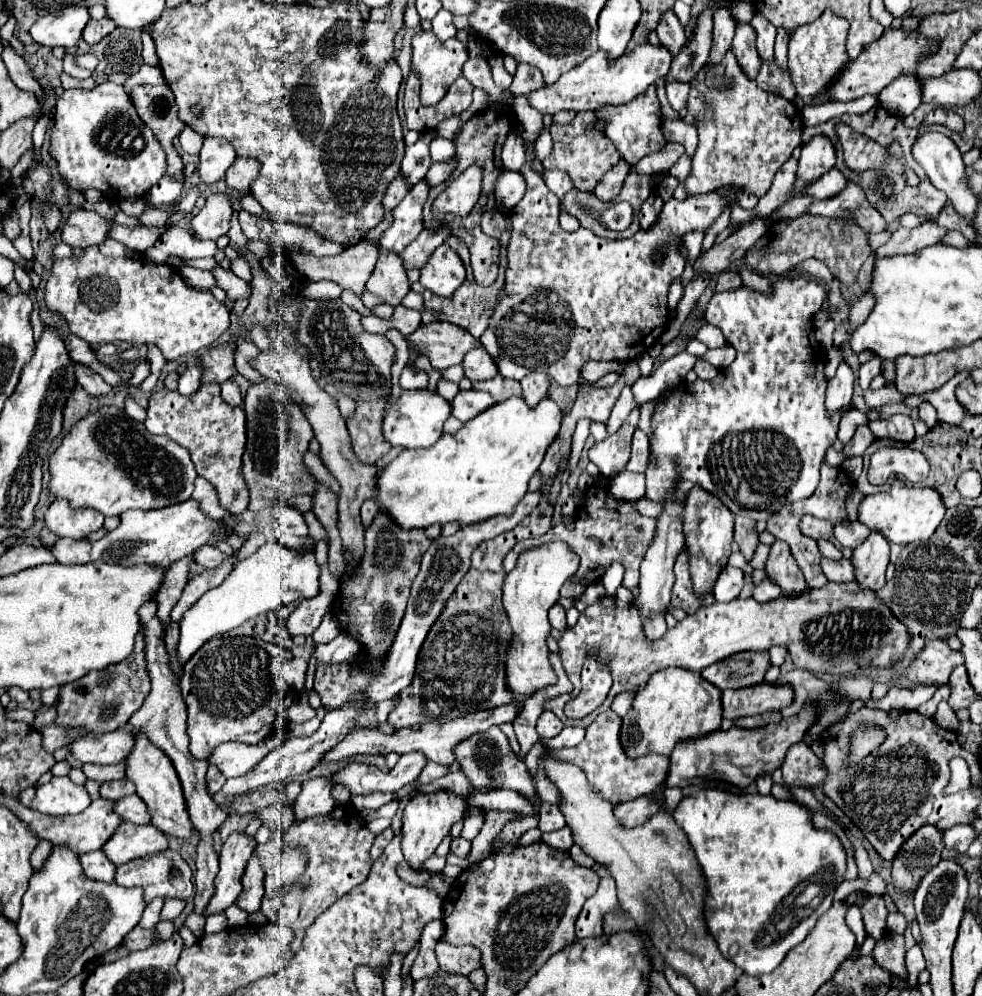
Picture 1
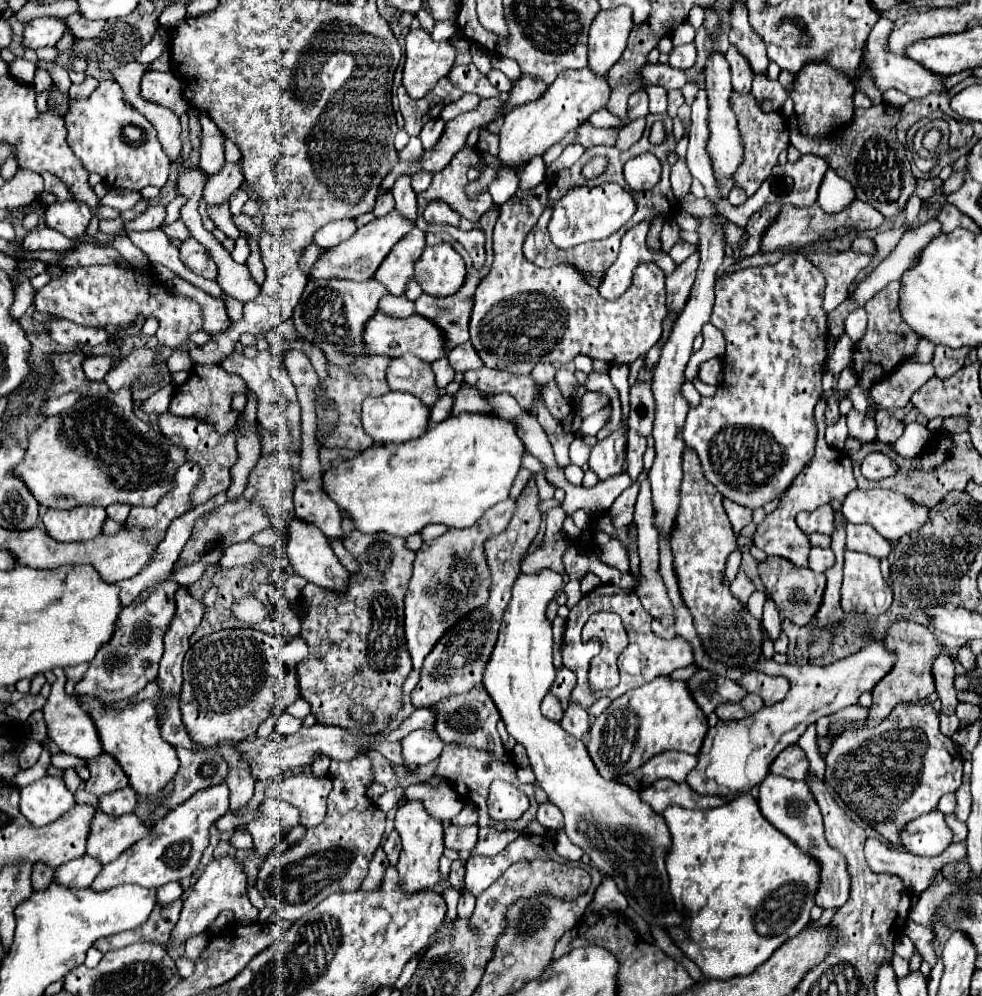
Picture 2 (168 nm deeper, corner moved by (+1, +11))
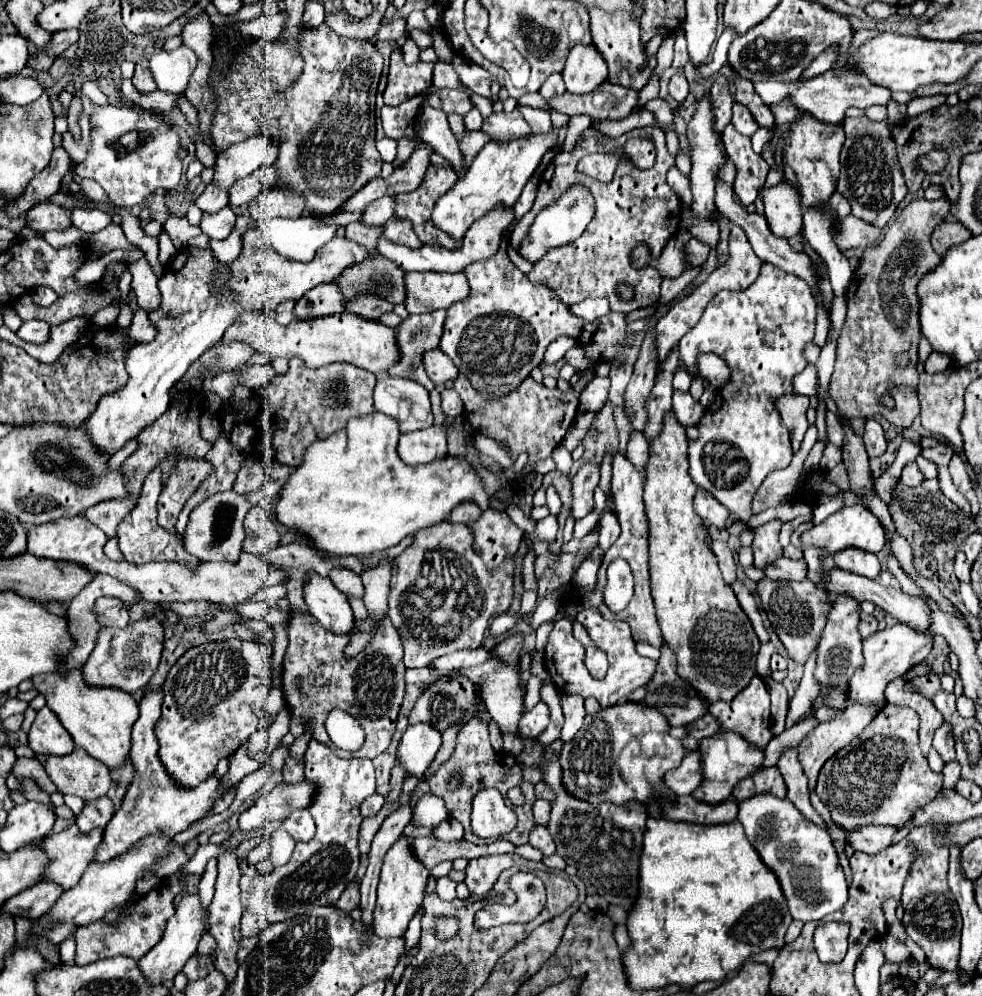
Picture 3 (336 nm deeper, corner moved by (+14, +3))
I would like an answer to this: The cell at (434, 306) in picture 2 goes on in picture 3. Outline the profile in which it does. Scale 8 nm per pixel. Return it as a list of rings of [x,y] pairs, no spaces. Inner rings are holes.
[[[434,310],[428,314],[410,314],[398,328],[396,340],[400,344],[400,364],[392,366],[388,374],[416,380],[426,390],[434,388],[434,382],[428,378],[422,362],[422,354],[426,350],[434,350],[440,346],[440,338],[444,334],[446,310]]]

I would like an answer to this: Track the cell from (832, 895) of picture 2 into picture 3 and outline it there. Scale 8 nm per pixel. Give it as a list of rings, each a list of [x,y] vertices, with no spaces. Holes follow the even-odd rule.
[[[762,792],[742,800],[738,820],[750,844],[760,852],[764,864],[776,872],[780,886],[784,886],[784,896],[794,920],[822,920],[848,902],[848,884],[828,832],[806,820],[788,798],[776,798]]]

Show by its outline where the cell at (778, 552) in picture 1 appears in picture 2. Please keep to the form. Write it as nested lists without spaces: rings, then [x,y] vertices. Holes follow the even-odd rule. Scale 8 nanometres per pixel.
[[[767,558],[759,564],[759,576],[777,604],[777,608],[783,612],[785,618],[789,618],[797,626],[809,626],[813,622],[813,616],[817,614],[817,608],[821,606],[821,596],[825,590],[825,574],[815,574],[809,568],[797,568],[789,560],[783,558]]]

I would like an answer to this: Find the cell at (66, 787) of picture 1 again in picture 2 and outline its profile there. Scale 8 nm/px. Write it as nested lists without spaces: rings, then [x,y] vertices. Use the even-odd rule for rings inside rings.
[[[45,776],[21,790],[21,814],[35,826],[55,822],[75,806],[75,798],[61,778]]]

